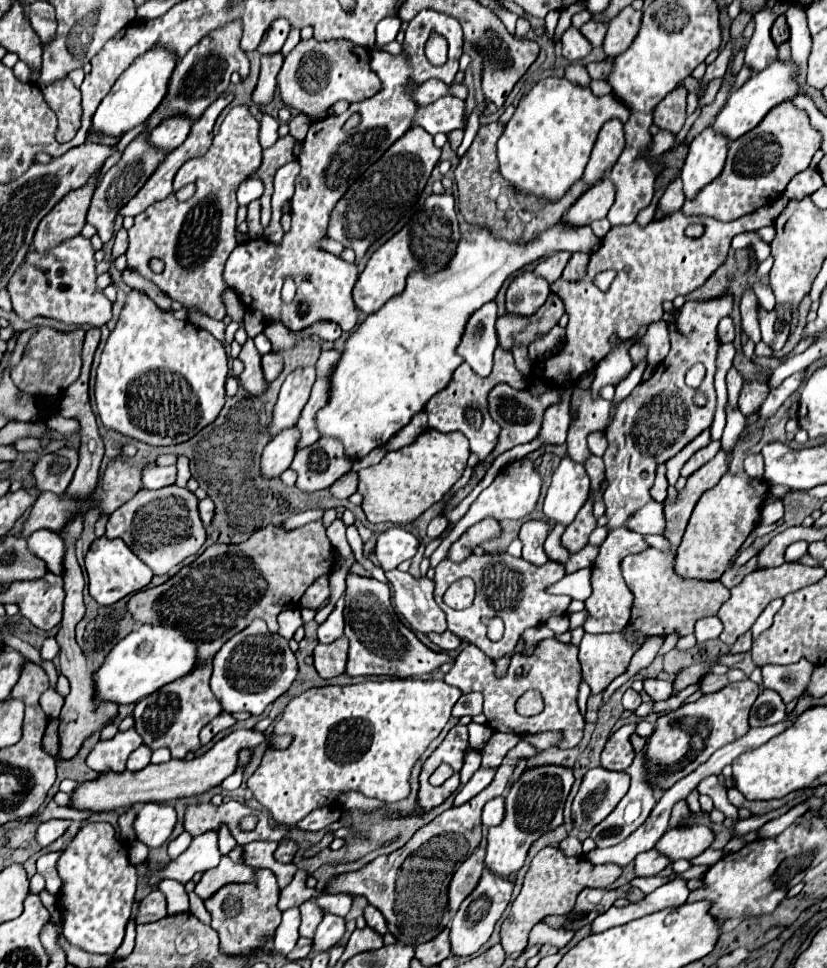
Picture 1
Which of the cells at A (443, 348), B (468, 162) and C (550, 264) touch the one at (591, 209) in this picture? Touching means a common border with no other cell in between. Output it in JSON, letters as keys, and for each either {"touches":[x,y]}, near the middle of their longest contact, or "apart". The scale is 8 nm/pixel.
{"A":{"touches":[573,227]},"B":{"touches":[573,203]},"C":"apart"}

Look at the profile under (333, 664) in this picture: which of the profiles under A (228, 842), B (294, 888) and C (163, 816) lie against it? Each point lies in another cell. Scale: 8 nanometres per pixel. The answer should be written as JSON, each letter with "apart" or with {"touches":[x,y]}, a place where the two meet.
{"A":"apart","B":"apart","C":"apart"}

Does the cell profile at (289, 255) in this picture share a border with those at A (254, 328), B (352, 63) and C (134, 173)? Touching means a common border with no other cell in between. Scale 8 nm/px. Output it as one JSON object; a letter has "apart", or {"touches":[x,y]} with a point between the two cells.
{"A":{"touches":[259,311]},"B":{"touches":[376,74]},"C":"apart"}

